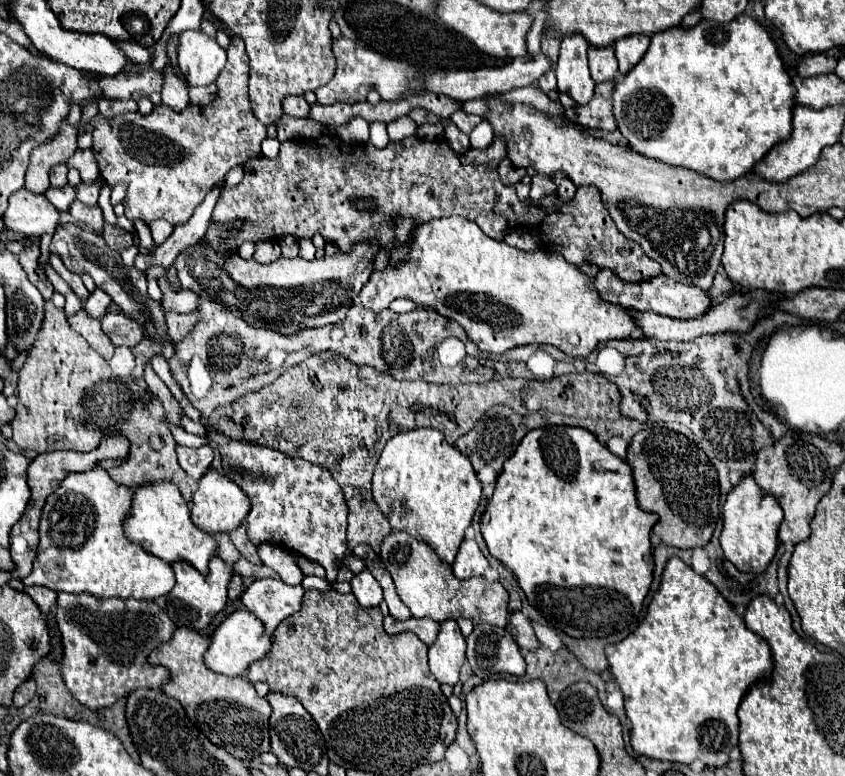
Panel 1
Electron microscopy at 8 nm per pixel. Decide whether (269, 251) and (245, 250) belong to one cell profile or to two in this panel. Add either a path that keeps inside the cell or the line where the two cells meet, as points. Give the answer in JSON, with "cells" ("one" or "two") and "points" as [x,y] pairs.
{"cells":"two","points":[[253,259],[254,252],[256,252],[256,248],[261,243],[269,241]]}

